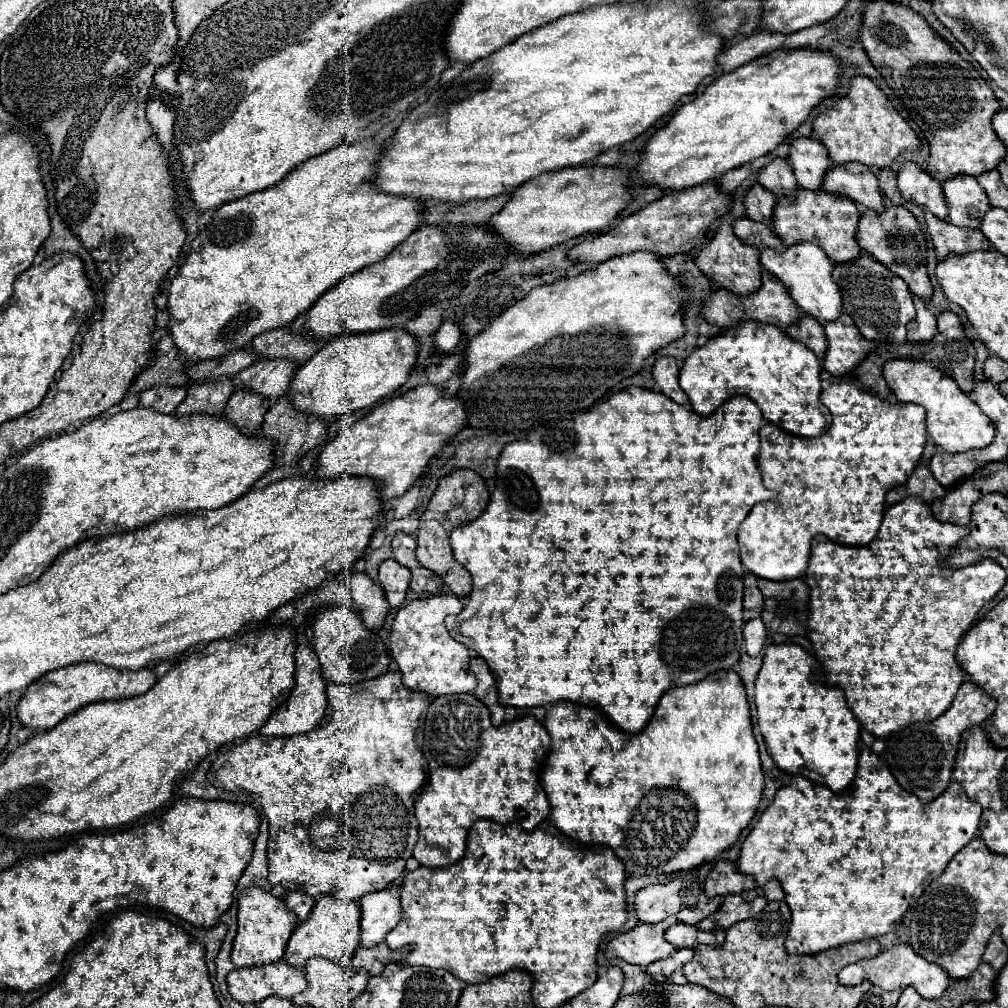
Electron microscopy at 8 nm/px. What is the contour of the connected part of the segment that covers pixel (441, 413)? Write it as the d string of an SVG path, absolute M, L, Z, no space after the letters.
M420 384L404 396L376 406L368 416L346 426L326 444L318 456L316 480L334 480L340 474L370 478L378 484L378 498L390 502L402 496L426 470L432 456L444 450L448 438L466 426L466 412L458 398L444 398L444 392L432 384Z

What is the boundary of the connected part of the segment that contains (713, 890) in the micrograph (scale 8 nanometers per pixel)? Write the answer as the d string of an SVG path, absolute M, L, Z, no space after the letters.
M720 860L714 864L712 872L706 878L706 894L712 896L726 896L726 894L740 894L748 888L748 884L756 886L756 880L750 874L742 874L736 866L736 862Z

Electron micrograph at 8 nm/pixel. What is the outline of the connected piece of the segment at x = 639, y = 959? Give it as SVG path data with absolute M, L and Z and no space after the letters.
M670 916L658 924L638 924L636 928L618 934L610 940L606 954L608 958L624 958L628 964L648 966L656 960L668 958L676 952L674 944L666 942L666 928L678 924L676 916Z

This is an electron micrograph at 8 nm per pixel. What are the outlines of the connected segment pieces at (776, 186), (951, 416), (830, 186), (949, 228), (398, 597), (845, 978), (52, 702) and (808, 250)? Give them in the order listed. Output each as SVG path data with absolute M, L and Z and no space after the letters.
M774 158L768 166L764 166L758 172L758 182L764 188L772 190L776 196L788 196L788 198L794 198L794 192L798 188L794 172L786 158Z
M888 360L884 364L884 378L900 402L914 402L926 408L926 426L932 440L946 452L966 452L970 448L984 448L994 438L994 424L978 408L978 404L958 388L958 384L932 362L924 360Z
M849 162L832 166L822 180L822 188L826 192L834 192L840 196L848 196L850 200L862 204L864 208L882 212L882 192L878 188L878 180L874 172L859 162Z
M924 210L924 214L926 214L926 228L932 236L938 260L946 258L950 252L968 254L968 252L988 250L990 248L990 242L986 240L986 236L980 230L956 226L948 220L934 218L930 214L930 210Z
M384 560L380 564L378 572L378 582L384 588L386 600L390 606L402 606L406 592L408 592L408 582L410 582L410 570L406 570L402 564L396 560Z
M904 942L894 944L888 950L882 950L874 958L858 960L858 962L842 968L842 972L838 974L838 980L840 980L840 984L846 984L846 986L854 986L854 984L860 984L862 980L870 980L872 984L876 984L876 986L880 986L884 990L896 990L896 988L904 988L904 986L914 986L922 996L926 996L930 1000L942 996L942 992L950 984L950 976L946 974L946 970L942 966L928 962L918 952L914 952L910 944L904 944Z
M80 662L72 666L64 666L52 672L46 672L40 676L36 682L32 682L24 696L20 698L16 706L16 714L22 726L30 730L50 730L58 722L66 720L70 714L76 710L102 702L102 700L118 700L118 698L134 698L138 694L148 692L150 686L154 686L156 676L150 668L144 670L118 670L118 668L108 668L104 664L94 664L94 662Z
M800 242L800 244L788 246L782 252L778 252L774 248L762 248L760 264L768 272L772 272L778 280L782 280L782 284L788 288L788 292L794 298L794 302L806 314L814 316L822 324L826 320L836 320L840 316L840 312L842 312L842 296L840 296L838 286L832 280L832 262L822 252L822 248L818 248L816 244Z

